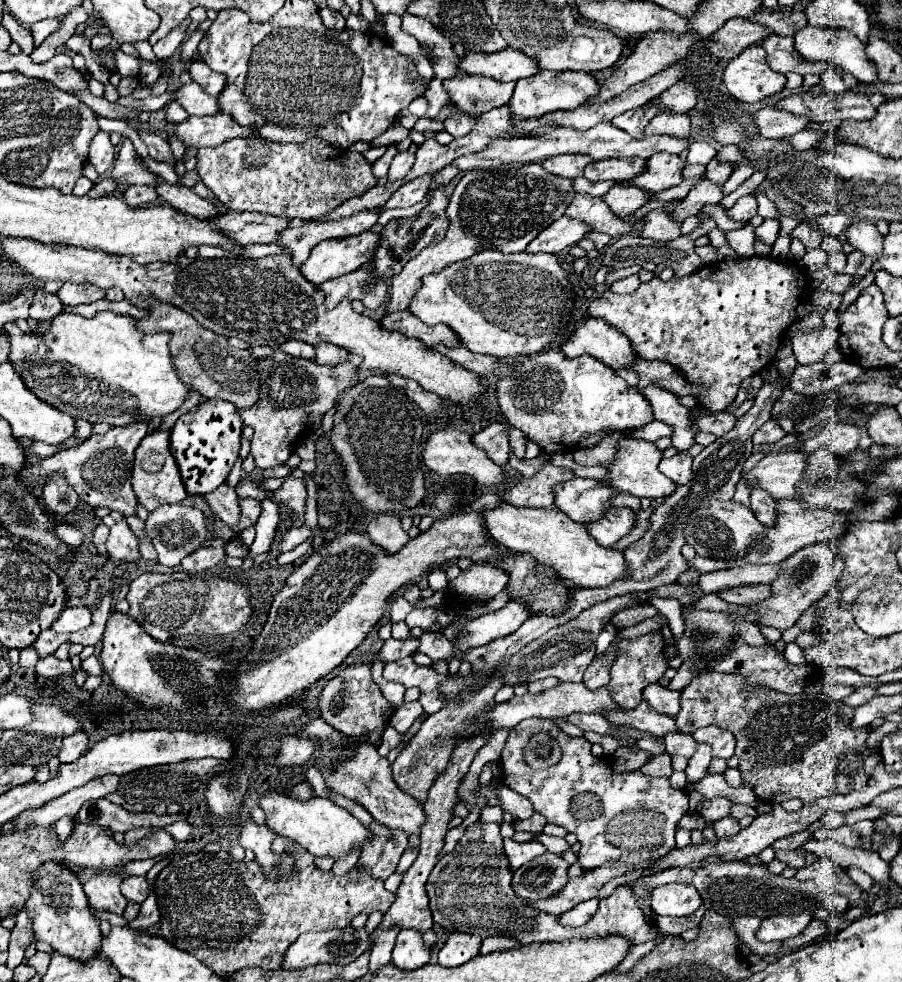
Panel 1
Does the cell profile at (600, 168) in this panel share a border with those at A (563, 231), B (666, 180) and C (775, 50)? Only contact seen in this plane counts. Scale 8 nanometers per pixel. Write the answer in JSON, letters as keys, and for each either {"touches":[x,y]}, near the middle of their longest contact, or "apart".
{"A":"apart","B":{"touches":[635,175]},"C":"apart"}

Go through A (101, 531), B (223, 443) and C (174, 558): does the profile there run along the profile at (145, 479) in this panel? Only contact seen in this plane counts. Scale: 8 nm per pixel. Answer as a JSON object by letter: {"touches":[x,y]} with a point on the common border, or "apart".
{"A":"apart","B":{"touches":[176,464]},"C":{"touches":[165,504]}}

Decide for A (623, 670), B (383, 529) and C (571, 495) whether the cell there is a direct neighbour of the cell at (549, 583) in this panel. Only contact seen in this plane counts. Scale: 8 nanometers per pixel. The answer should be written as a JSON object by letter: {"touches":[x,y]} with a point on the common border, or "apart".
{"A":"apart","B":{"touches":[382,548]},"C":"apart"}

